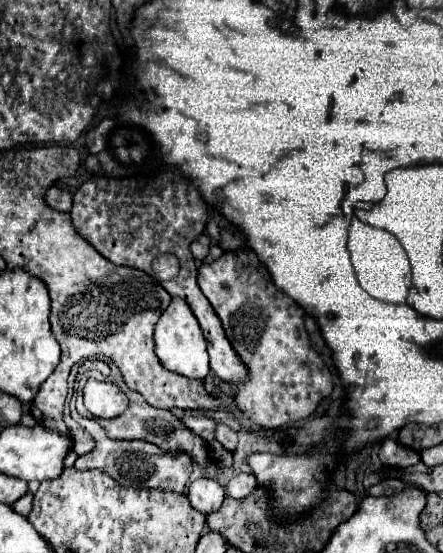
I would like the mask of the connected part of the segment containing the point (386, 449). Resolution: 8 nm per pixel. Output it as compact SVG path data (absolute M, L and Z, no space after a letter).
M386 438L380 446L380 460L384 466L392 468L404 468L404 466L414 466L420 462L420 454L416 450L410 450L408 446L400 444L398 440Z

